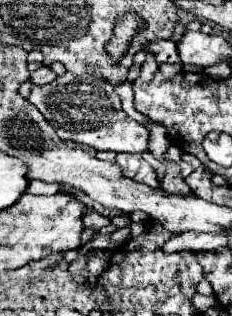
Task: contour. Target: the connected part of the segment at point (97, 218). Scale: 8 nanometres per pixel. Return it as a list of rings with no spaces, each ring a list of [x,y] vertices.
[[[86,207],[82,218],[83,225],[86,228],[89,226],[107,226],[110,224],[110,219],[93,211],[92,208]]]

